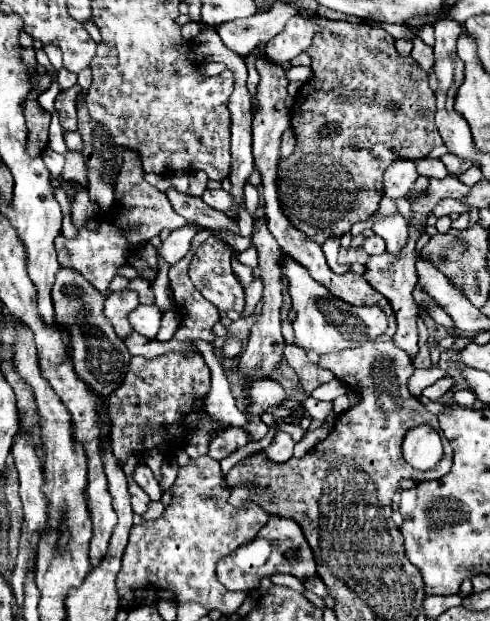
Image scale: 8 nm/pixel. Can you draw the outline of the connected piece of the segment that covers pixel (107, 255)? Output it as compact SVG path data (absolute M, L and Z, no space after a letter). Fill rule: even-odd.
M125 149L123 153L125 153L123 155L123 167L121 167L121 173L119 173L119 179L115 185L117 205L103 215L101 229L97 229L97 231L79 229L75 239L67 241L65 237L57 237L57 243L55 243L61 267L71 267L71 269L79 271L101 293L107 291L117 269L121 265L125 265L129 251L151 241L163 229L175 231L179 227L187 225L187 221L183 217L175 215L167 195L143 179L141 157L131 149Z

